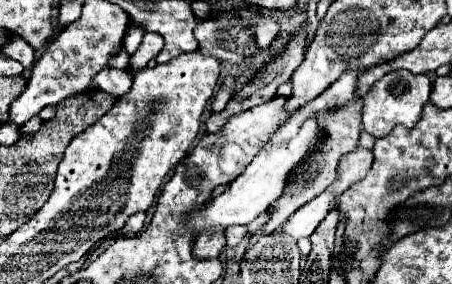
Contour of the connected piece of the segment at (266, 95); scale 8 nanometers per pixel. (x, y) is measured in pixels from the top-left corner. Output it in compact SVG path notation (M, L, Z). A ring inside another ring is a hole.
M305 28L289 42L289 48L283 56L275 58L267 68L263 68L249 84L245 84L235 96L233 102L221 112L221 114L211 114L207 120L207 132L217 134L223 130L227 120L235 114L241 114L253 106L259 106L263 102L269 102L275 96L275 90L279 84L289 82L293 76L295 68L303 62L303 46L305 46Z

